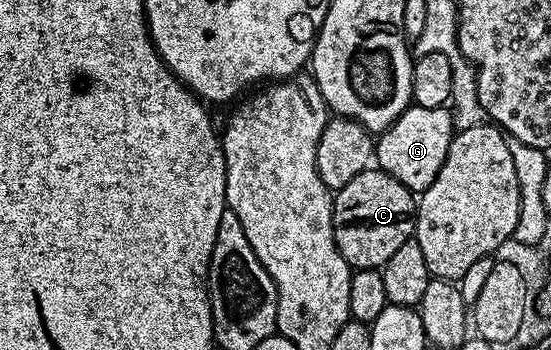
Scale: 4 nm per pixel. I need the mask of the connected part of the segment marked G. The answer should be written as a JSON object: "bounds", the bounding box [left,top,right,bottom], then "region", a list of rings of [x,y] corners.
{"bounds":[376,106,456,192],"region":[[[407,106],[405,112],[394,123],[377,135],[376,162],[385,174],[391,174],[400,184],[415,192],[427,190],[436,180],[448,148],[456,133],[453,113],[446,106],[440,108],[420,108]]]}

